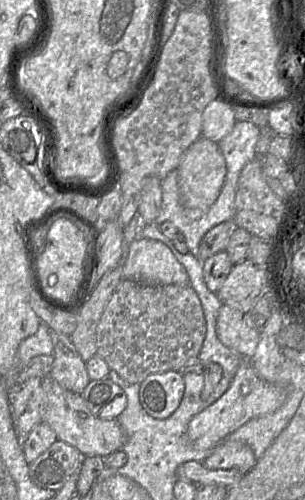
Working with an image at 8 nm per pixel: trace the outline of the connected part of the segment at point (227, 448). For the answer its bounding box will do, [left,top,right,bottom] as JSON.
[203,440,257,474]

